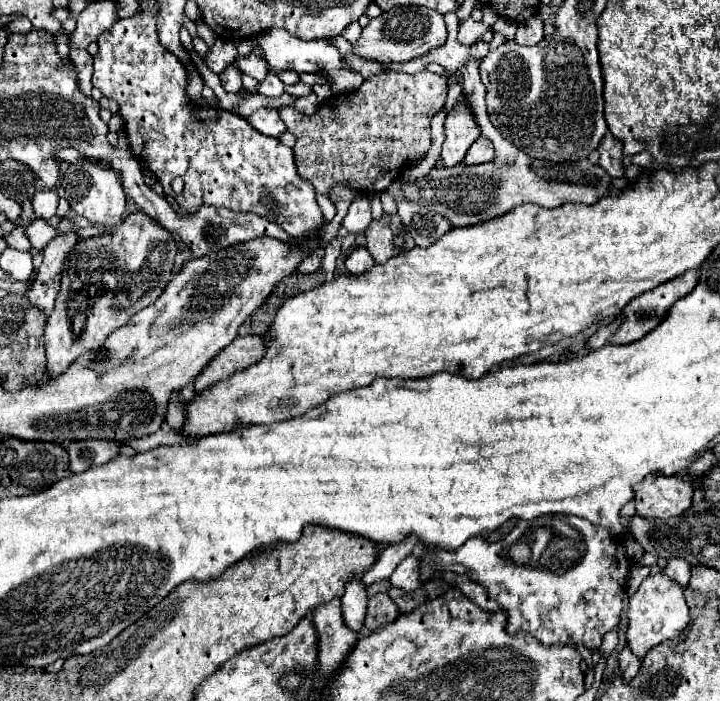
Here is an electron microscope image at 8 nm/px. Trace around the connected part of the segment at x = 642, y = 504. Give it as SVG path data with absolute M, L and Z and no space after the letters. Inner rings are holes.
M649 475L635 489L635 513L649 519L677 517L689 509L693 485L681 477Z

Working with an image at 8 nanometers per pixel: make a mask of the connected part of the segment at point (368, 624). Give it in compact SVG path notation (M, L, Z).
M379 593L375 597L369 599L369 607L367 607L367 617L365 617L365 629L369 631L377 631L381 627L385 627L387 623L395 621L399 617L399 607L391 601L389 595Z

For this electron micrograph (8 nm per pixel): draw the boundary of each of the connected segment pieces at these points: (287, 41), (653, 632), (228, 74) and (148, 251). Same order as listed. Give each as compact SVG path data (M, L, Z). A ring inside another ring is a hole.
M271 29L271 31L261 33L257 37L257 41L261 45L261 51L263 51L265 59L271 65L271 73L255 89L255 93L261 93L265 97L279 97L283 93L283 83L277 77L277 71L281 71L281 69L293 69L297 73L317 73L323 79L327 79L327 83L331 83L331 91L333 93L351 93L363 83L363 77L357 71L349 69L349 65L345 63L343 55L339 53L339 49L335 45L329 43L329 39L303 41L303 39L297 39L295 35L291 35L291 33L283 31L283 29Z
M651 573L641 583L637 593L629 599L627 633L625 633L627 647L639 659L643 659L651 647L663 643L665 639L679 637L683 633L683 629L687 627L687 623L689 623L689 611L687 611L685 595L683 595L683 587L675 581L671 581L665 573L657 573L657 575Z
M229 65L221 75L219 75L221 83L223 83L223 89L227 93L239 93L241 91L241 71L237 69L237 65Z
M143 211L131 213L113 233L81 239L75 245L75 251L71 251L71 255L67 257L67 267L63 271L59 299L55 301L55 309L49 315L49 321L45 327L49 375L55 377L67 371L67 367L83 353L97 353L109 333L123 327L123 323L127 323L127 319L135 315L135 311L141 311L143 307L155 303L155 299L163 293L165 285L171 279L175 253L177 253L177 243L173 235L165 227L153 223Z

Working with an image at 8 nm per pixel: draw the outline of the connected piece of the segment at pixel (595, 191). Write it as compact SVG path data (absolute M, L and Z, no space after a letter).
M469 57L469 61L459 67L463 79L463 99L467 101L475 123L481 129L481 135L491 139L495 145L495 159L483 165L455 165L455 167L435 167L427 179L421 179L413 185L403 183L403 193L407 199L427 205L431 211L443 215L451 221L453 227L467 227L475 223L483 223L495 217L509 213L513 207L523 203L535 203L539 207L559 207L563 203L585 203L593 205L603 195L607 195L611 187L611 175L605 173L599 165L593 165L589 159L579 163L547 163L533 159L519 151L513 143L503 139L499 131L487 117L485 111L485 85L479 79L479 59Z

